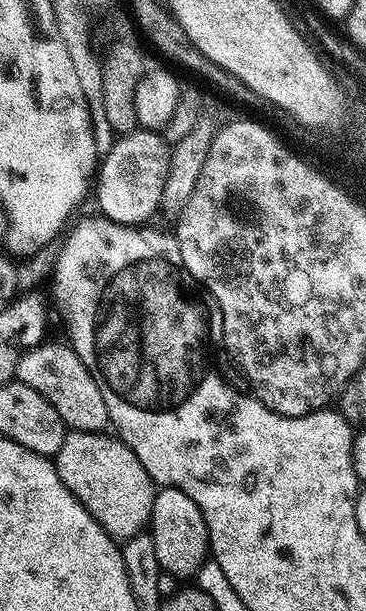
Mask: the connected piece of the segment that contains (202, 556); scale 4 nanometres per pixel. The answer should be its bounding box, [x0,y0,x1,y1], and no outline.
[149,487,209,579]

